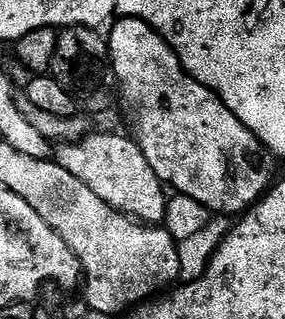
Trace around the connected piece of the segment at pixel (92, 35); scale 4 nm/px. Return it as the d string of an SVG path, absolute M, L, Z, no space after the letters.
M73 25L64 28L59 33L57 55L51 64L50 76L55 77L57 83L61 83L61 87L65 87L65 91L69 91L69 95L75 101L76 106L87 115L105 112L110 107L111 100L116 100L117 97L115 68L111 66L107 51L107 42L104 34L101 34L102 32L99 29L87 29L84 25Z

